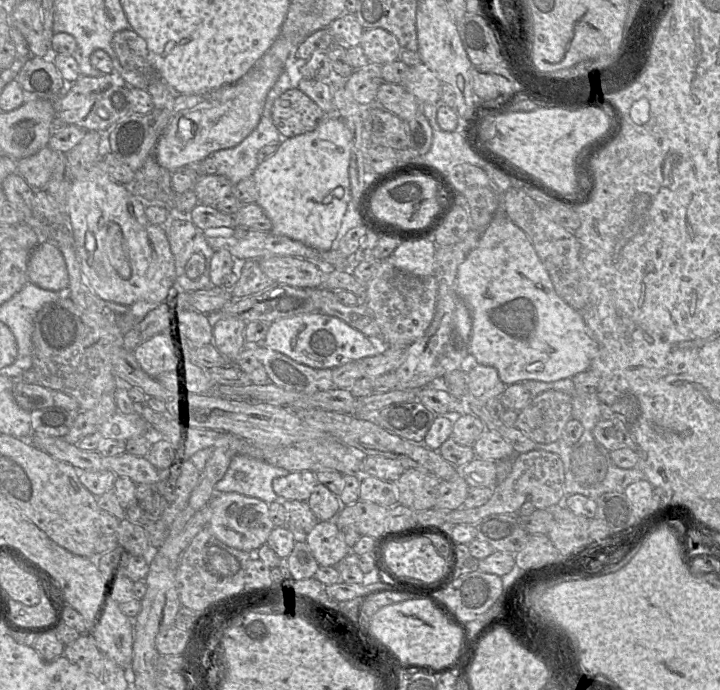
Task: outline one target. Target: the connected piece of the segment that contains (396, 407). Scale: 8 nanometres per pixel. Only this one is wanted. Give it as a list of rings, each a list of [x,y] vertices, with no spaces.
[[[419,400],[394,403],[380,410],[381,427],[399,437],[423,443],[436,414]]]

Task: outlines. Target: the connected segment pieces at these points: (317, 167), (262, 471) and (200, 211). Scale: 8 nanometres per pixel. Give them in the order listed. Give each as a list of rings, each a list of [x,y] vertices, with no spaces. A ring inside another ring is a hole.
[[[326,115],[313,131],[282,139],[278,150],[258,165],[252,174],[258,190],[256,203],[270,218],[273,233],[321,251],[336,249],[338,230],[351,200],[349,166],[353,143],[353,133],[341,118],[338,115]]]
[[[235,455],[224,477],[216,484],[215,493],[236,492],[271,504],[280,500],[273,490],[273,481],[289,473],[262,460]]]
[[[197,204],[190,214],[190,220],[204,236],[230,237],[235,234],[233,215],[222,213],[215,207]]]

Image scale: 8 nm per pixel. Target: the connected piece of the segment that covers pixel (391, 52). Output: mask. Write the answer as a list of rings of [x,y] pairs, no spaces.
[[[381,28],[364,30],[359,46],[371,63],[381,66],[398,60],[402,51],[397,38]]]

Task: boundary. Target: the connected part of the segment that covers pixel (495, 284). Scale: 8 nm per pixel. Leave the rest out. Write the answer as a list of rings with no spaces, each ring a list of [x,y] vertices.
[[[502,195],[500,209],[482,230],[478,246],[458,268],[457,292],[472,320],[470,354],[477,363],[494,367],[506,386],[530,380],[558,381],[572,378],[590,368],[597,354],[597,343],[589,335],[580,312],[555,292],[551,278],[527,234],[502,210]]]

